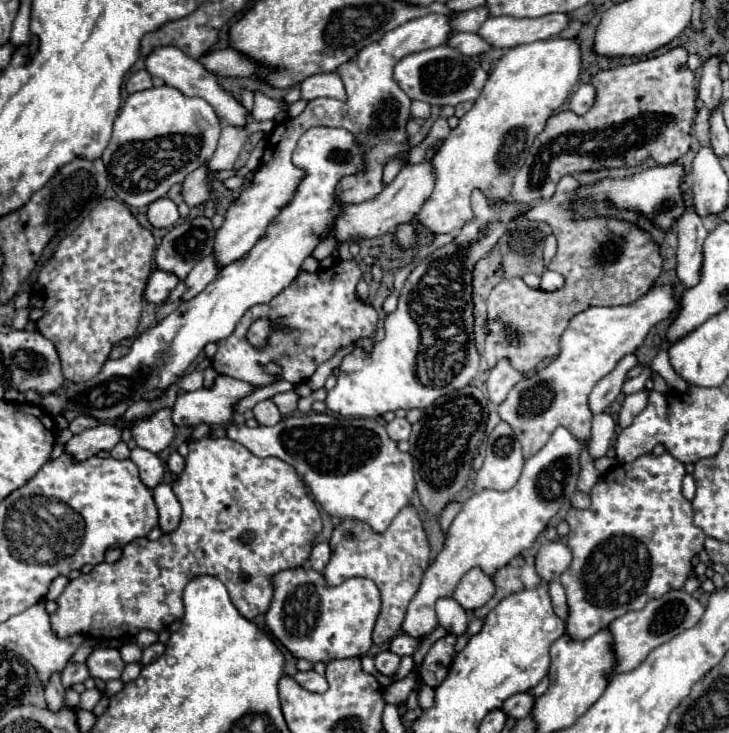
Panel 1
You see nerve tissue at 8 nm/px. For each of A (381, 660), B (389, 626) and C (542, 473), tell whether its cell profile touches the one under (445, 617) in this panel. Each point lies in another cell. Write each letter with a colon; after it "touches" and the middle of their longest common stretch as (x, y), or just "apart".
A: apart
B: apart
C: touches (435, 610)

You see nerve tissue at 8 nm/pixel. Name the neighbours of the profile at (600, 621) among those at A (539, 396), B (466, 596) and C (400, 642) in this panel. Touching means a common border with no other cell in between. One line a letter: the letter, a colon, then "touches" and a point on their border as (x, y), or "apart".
A: touches (594, 484)
B: apart
C: apart

